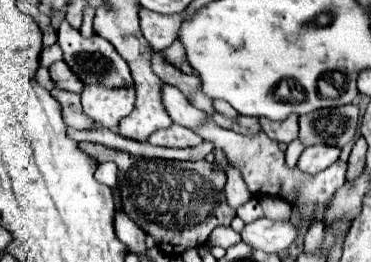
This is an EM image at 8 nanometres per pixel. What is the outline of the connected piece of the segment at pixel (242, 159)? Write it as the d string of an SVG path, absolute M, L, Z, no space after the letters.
M208 121L206 125L194 129L202 139L212 141L214 147L224 149L228 161L240 169L248 191L256 197L276 197L282 199L286 203L290 203L292 207L298 209L298 213L308 219L308 221L316 221L316 219L324 219L324 209L328 209L328 201L332 201L336 189L340 189L344 185L344 177L346 177L346 161L336 161L334 165L330 165L328 169L324 169L318 175L308 175L302 173L298 167L288 167L284 163L284 151L280 151L276 141L270 141L270 137L260 131L256 133L256 137L248 137L248 135L240 135L236 131L228 131L218 127L214 121Z

